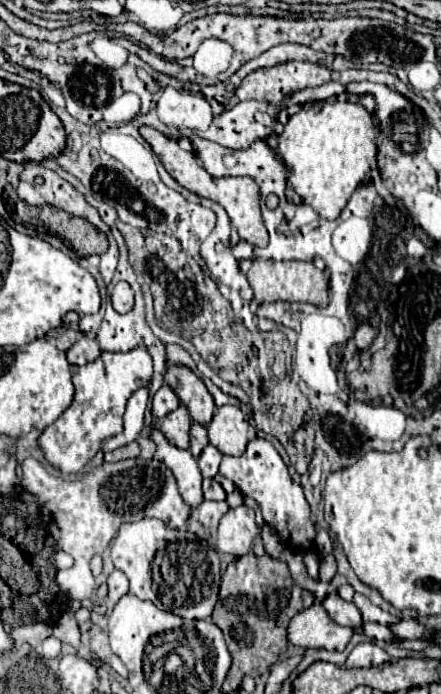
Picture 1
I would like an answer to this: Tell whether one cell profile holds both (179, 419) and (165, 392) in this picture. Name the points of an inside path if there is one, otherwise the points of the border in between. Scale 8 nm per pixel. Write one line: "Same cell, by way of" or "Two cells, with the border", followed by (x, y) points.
Two cells, with the border (159, 423), (168, 414), (170, 414), (170, 412), (173, 412), (174, 410), (176, 410), (176, 408), (178, 408), (178, 406), (181, 405)

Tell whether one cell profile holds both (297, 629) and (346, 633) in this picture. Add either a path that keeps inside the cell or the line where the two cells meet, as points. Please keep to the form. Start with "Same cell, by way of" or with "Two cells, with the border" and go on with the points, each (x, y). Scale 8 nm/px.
Same cell, by way of (307, 629)

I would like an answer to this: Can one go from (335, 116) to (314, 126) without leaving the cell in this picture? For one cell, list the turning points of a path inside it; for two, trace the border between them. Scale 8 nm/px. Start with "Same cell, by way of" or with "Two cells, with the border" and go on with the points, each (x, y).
Same cell, by way of (326, 124)

